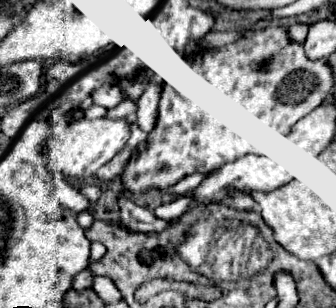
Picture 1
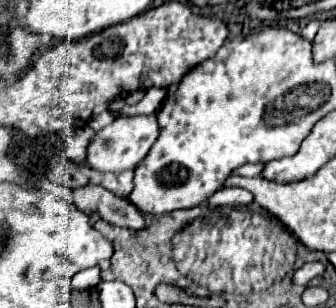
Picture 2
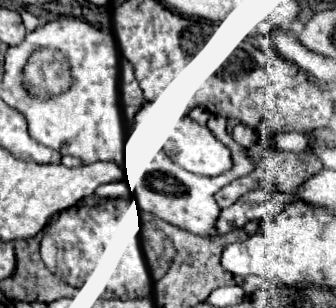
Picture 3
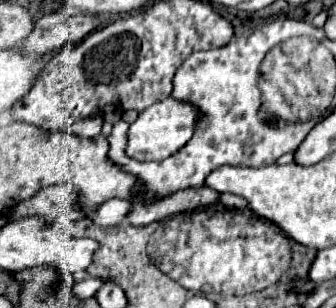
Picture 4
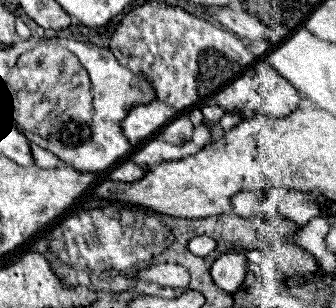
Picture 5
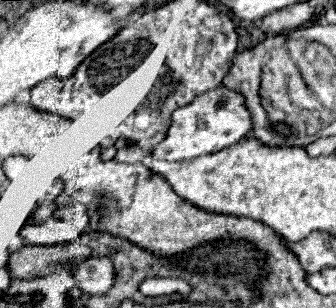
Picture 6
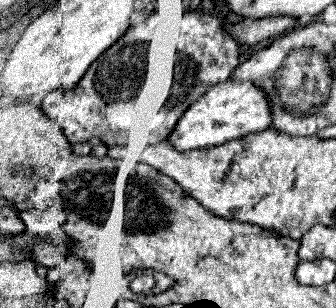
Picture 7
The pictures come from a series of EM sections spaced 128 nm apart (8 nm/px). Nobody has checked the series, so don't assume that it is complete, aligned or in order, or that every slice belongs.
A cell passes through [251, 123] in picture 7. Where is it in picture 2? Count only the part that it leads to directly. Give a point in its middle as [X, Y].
[120, 147]

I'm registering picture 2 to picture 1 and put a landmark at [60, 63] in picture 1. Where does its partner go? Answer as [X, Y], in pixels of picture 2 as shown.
[61, 42]

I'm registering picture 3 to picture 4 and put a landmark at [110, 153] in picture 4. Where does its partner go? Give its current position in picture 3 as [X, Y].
[223, 161]

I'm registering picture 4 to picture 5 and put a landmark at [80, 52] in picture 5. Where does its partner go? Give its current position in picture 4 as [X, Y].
[264, 39]

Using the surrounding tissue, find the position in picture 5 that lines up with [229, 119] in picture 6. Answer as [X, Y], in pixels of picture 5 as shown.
[126, 125]

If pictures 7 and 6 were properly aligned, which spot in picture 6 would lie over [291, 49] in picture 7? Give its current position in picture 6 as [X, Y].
[285, 51]

